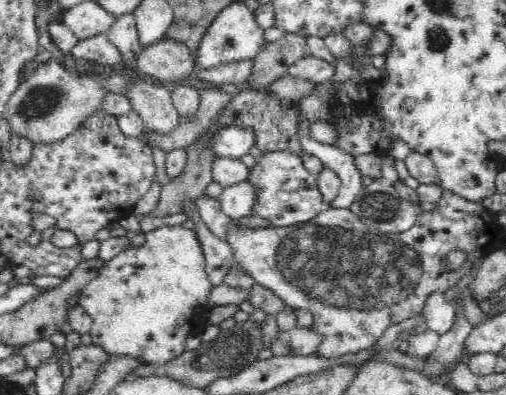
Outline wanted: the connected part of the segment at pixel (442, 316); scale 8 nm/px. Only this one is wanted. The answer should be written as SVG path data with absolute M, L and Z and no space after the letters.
M433 292L428 296L422 315L429 330L437 334L445 334L455 322L456 308L447 301L446 292Z

